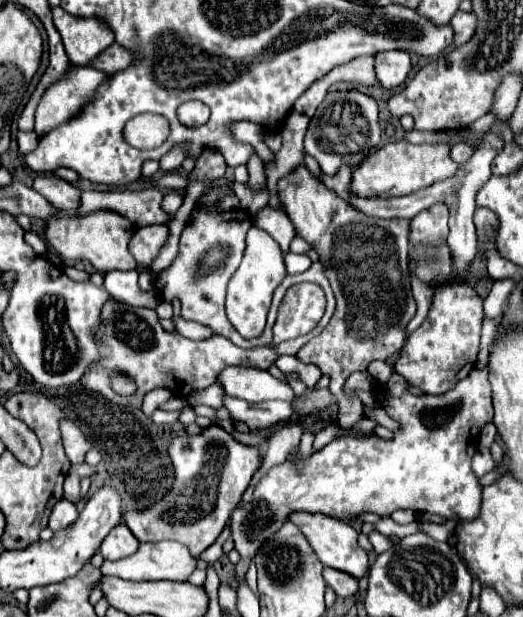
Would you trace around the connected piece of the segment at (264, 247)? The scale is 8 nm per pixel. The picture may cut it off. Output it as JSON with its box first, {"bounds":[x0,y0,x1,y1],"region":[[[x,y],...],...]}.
{"bounds":[226,227,286,339],"region":[[[252,227],[246,237],[244,259],[228,283],[228,295],[226,295],[226,315],[242,337],[252,339],[264,331],[266,315],[272,303],[272,293],[284,277],[286,277],[286,265],[282,259],[280,245],[266,231]]]}

